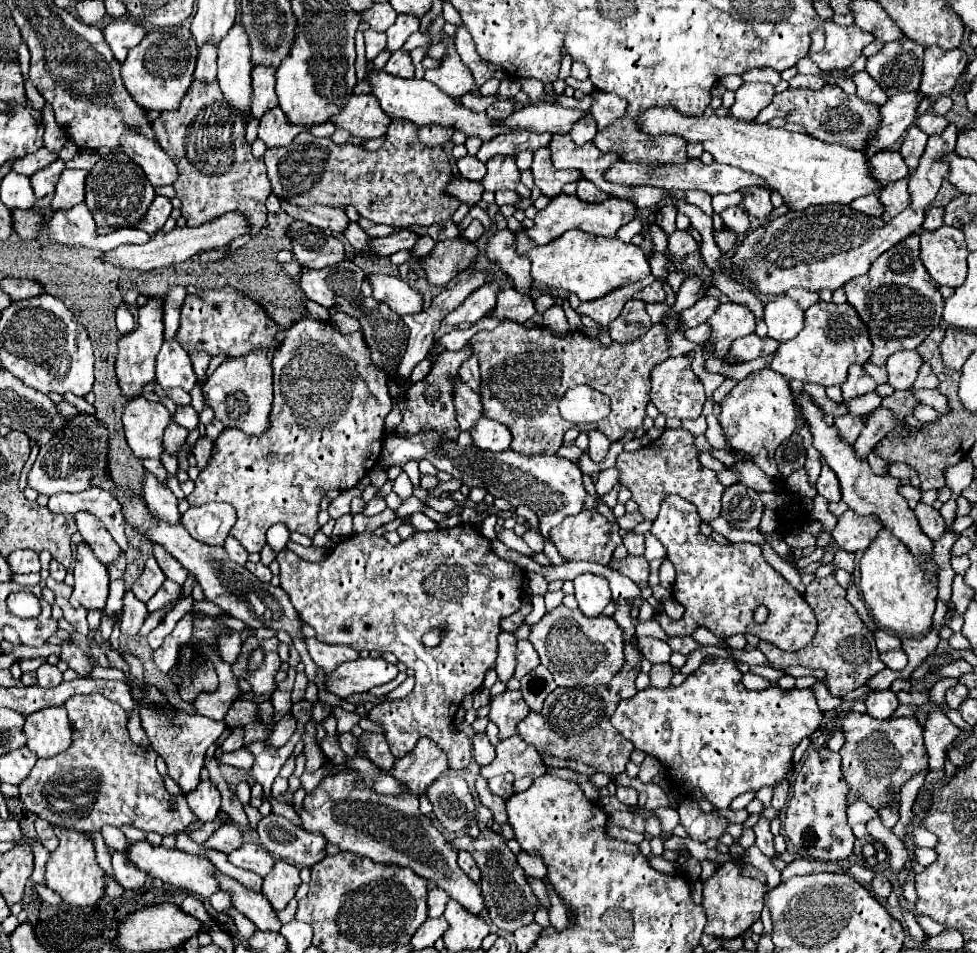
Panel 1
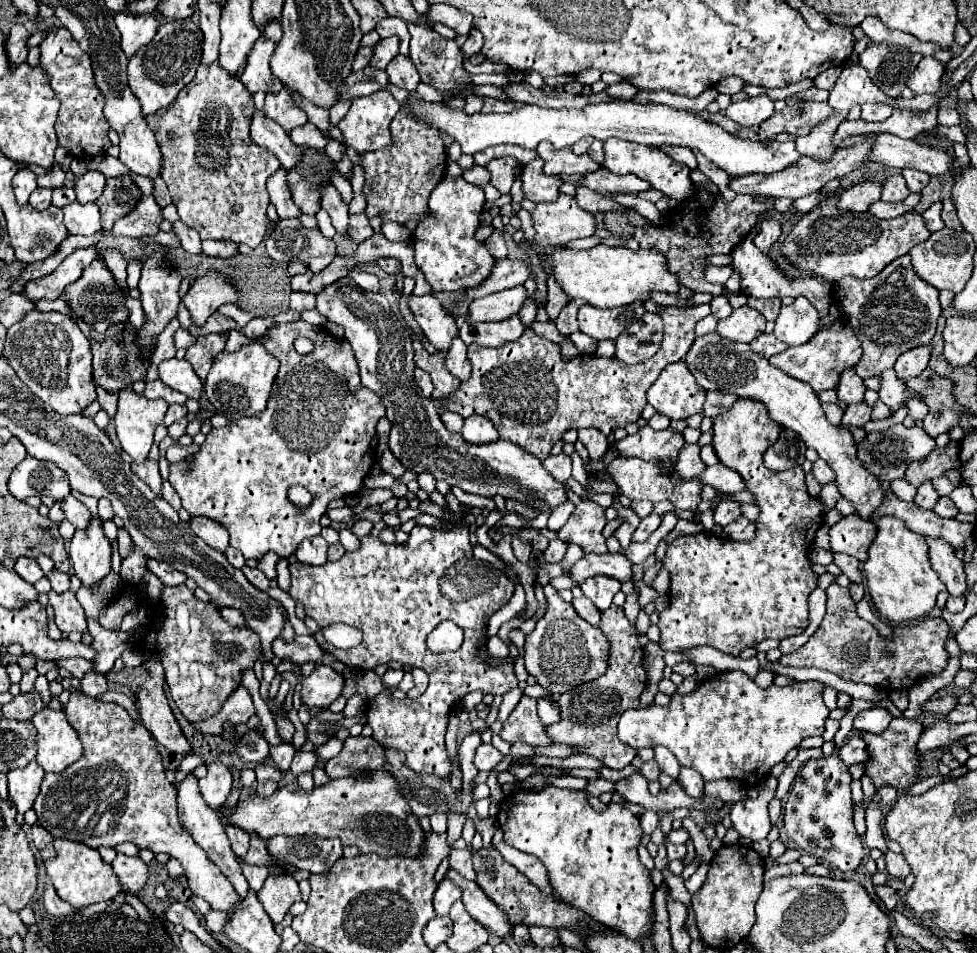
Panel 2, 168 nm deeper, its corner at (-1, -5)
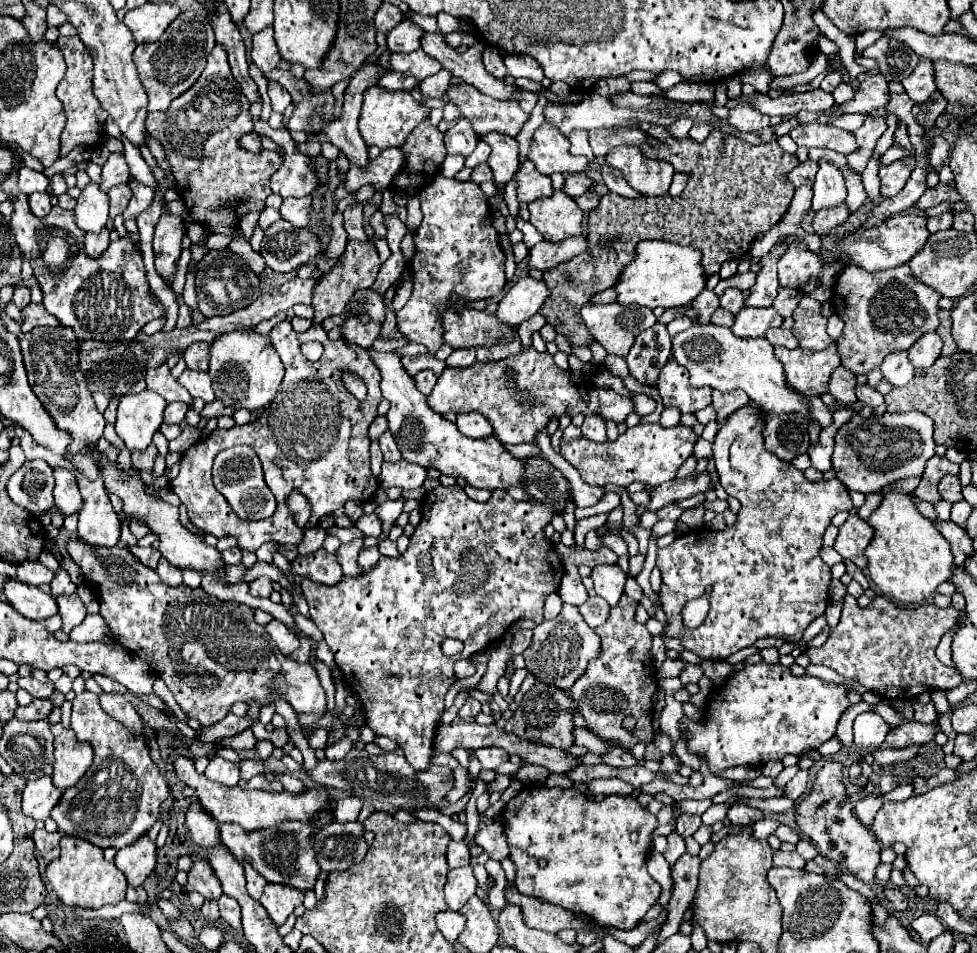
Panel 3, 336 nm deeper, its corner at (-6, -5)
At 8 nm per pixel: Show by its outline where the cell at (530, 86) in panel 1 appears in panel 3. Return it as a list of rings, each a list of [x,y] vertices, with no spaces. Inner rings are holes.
[[[402,20],[402,24],[398,24],[388,36],[386,36],[386,44],[392,52],[412,52],[420,48],[420,40],[422,40],[422,28],[412,24],[410,20]]]

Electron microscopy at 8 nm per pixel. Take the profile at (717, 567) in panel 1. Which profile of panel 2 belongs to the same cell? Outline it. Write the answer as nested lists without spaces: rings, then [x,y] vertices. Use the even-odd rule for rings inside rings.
[[[737,398],[737,402],[723,414],[719,414],[715,420],[713,420],[713,448],[719,456],[719,460],[725,464],[725,466],[731,466],[733,470],[737,470],[743,480],[747,482],[747,490],[751,490],[755,494],[755,504],[761,508],[761,516],[757,520],[757,538],[751,540],[751,542],[735,542],[735,540],[721,540],[721,538],[701,538],[701,534],[697,536],[691,536],[691,534],[681,534],[677,536],[669,546],[667,546],[667,554],[665,554],[665,562],[663,566],[669,570],[671,574],[671,590],[669,590],[669,606],[659,614],[659,630],[661,630],[661,648],[665,652],[679,652],[679,650],[687,650],[687,648],[693,648],[693,646],[713,646],[725,654],[731,654],[731,656],[739,656],[741,650],[749,648],[749,646],[757,646],[761,640],[767,640],[767,638],[773,638],[773,640],[783,640],[787,636],[795,636],[795,634],[801,634],[805,628],[807,628],[807,596],[811,594],[813,588],[817,588],[817,574],[811,572],[811,560],[807,558],[807,550],[815,538],[815,532],[819,530],[819,526],[823,524],[823,514],[821,514],[821,504],[819,504],[819,498],[813,498],[809,496],[807,488],[805,488],[805,480],[803,480],[803,471],[801,466],[793,468],[785,472],[771,472],[765,464],[763,464],[763,454],[779,440],[783,432],[783,426],[777,424],[769,412],[767,412],[767,406],[763,406],[759,400],[751,400],[751,398]]]

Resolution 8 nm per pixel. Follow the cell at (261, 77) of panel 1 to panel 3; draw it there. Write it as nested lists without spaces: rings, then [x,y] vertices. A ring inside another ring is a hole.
[[[266,28],[264,32],[258,32],[252,38],[252,62],[262,70],[262,72],[270,72],[272,68],[278,68],[282,62],[282,56],[276,48],[276,40],[274,40],[274,32],[272,28]]]

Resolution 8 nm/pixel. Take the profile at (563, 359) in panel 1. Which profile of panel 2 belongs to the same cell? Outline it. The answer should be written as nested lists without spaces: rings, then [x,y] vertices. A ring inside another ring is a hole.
[[[709,304],[691,306],[687,310],[675,306],[659,308],[659,316],[665,324],[661,348],[651,360],[639,364],[623,364],[617,358],[587,354],[565,360],[559,344],[537,336],[533,330],[525,330],[517,342],[507,342],[497,348],[471,344],[467,354],[473,364],[473,374],[463,382],[463,388],[453,394],[451,404],[443,406],[463,418],[473,414],[489,418],[503,440],[519,444],[541,460],[551,454],[553,444],[571,428],[597,428],[609,436],[617,428],[625,428],[629,422],[641,418],[649,386],[667,364],[685,358],[695,342],[695,324],[711,314]]]

